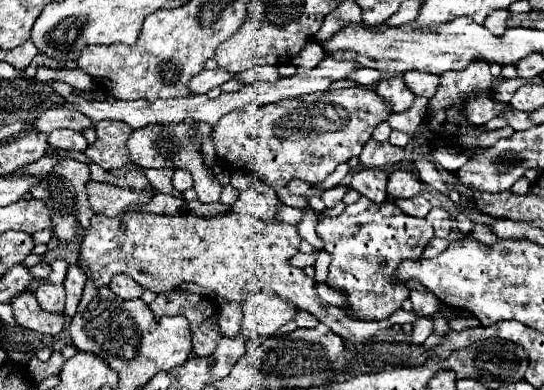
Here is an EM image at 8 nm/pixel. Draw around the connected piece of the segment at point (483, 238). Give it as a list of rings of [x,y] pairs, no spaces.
[[[475,225],[473,233],[471,233],[469,237],[473,237],[473,239],[481,241],[483,245],[495,245],[495,241],[497,241],[495,233],[491,233],[491,229],[489,229],[489,227],[485,227],[485,225]]]

